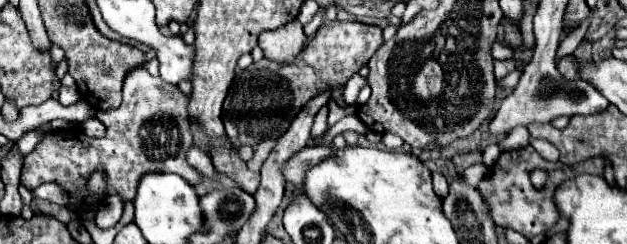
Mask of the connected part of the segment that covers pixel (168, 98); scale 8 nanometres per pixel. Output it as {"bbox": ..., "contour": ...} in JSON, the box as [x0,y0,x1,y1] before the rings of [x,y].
{"bbox":[22,67,200,201],"contour":[[[134,67],[126,73],[124,77],[124,87],[122,87],[122,105],[116,111],[97,111],[96,118],[106,125],[106,135],[102,138],[90,138],[81,130],[74,129],[74,137],[64,135],[64,133],[44,133],[42,139],[38,141],[38,145],[34,147],[32,153],[28,153],[24,157],[24,165],[22,165],[22,183],[32,191],[38,185],[46,183],[46,181],[58,181],[62,183],[62,187],[66,191],[74,191],[80,189],[82,193],[86,193],[86,179],[90,177],[92,171],[96,169],[104,169],[108,175],[108,193],[122,193],[124,201],[134,199],[136,195],[136,187],[138,187],[138,179],[148,173],[148,171],[160,171],[160,173],[178,173],[182,175],[188,183],[196,185],[200,181],[200,175],[194,167],[190,167],[186,163],[186,151],[192,145],[192,133],[190,133],[190,119],[188,119],[188,97],[176,87],[170,85],[166,81],[162,81],[160,77],[152,77],[144,67]]]}

